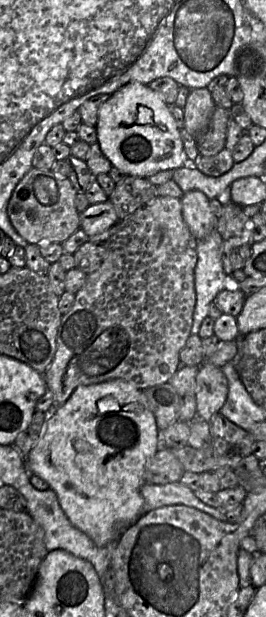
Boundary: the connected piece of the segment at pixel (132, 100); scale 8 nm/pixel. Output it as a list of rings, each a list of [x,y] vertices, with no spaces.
[[[133,82],[115,91],[101,105],[95,127],[103,154],[126,175],[149,177],[163,170],[195,167],[184,151],[170,106],[147,84]]]

